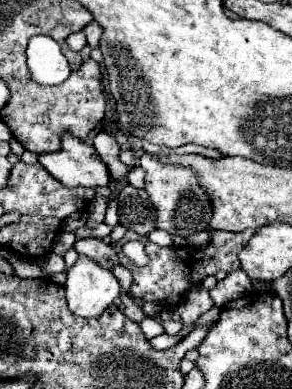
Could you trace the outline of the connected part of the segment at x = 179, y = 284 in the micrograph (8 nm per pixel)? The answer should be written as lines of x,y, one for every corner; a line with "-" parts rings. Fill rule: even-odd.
247,229
247,231
241,231
241,233
227,233
227,231
211,231
211,241
207,247
201,247
201,249
187,249
187,247
159,247
155,243
150,242
147,236
139,237
139,234
133,230
128,230
127,233
117,243
113,243
119,263
123,267
127,267
133,275
133,283
131,283
131,293
135,297
141,297
141,299
147,299
147,301
155,301
155,303
161,303
165,307
175,307
179,305
183,293
199,283
203,277
207,275
215,275
217,271
225,271
225,273
231,273
235,269
239,269
239,251
247,245
247,241
251,239
251,235
255,231
-
139,240
144,242
145,251
148,256
151,257
151,263
147,267
137,267
133,265
129,259
125,259
122,254
122,246
131,241

